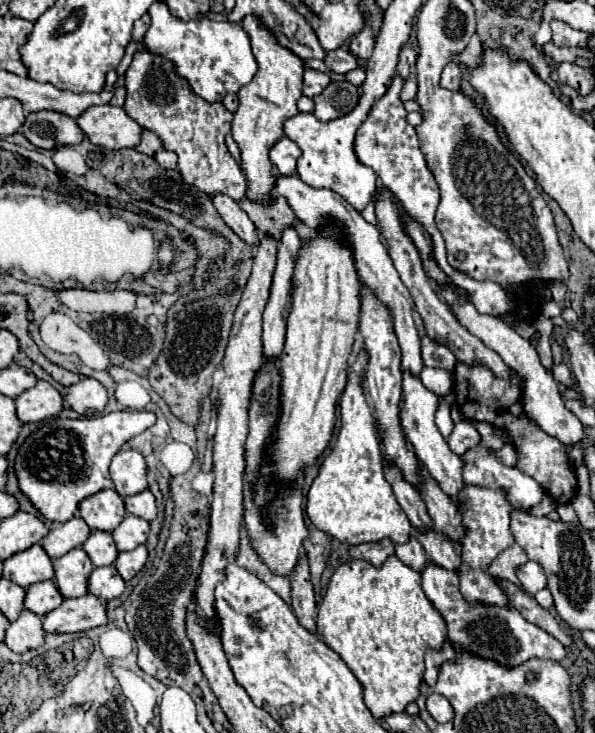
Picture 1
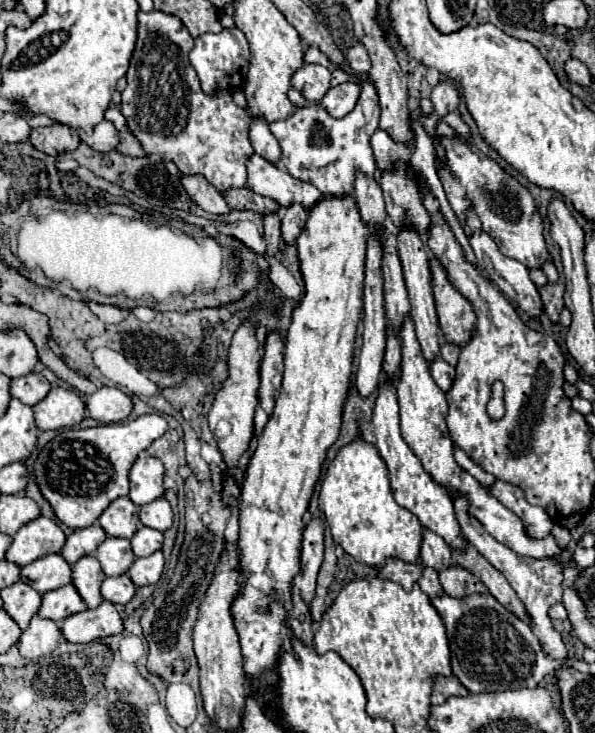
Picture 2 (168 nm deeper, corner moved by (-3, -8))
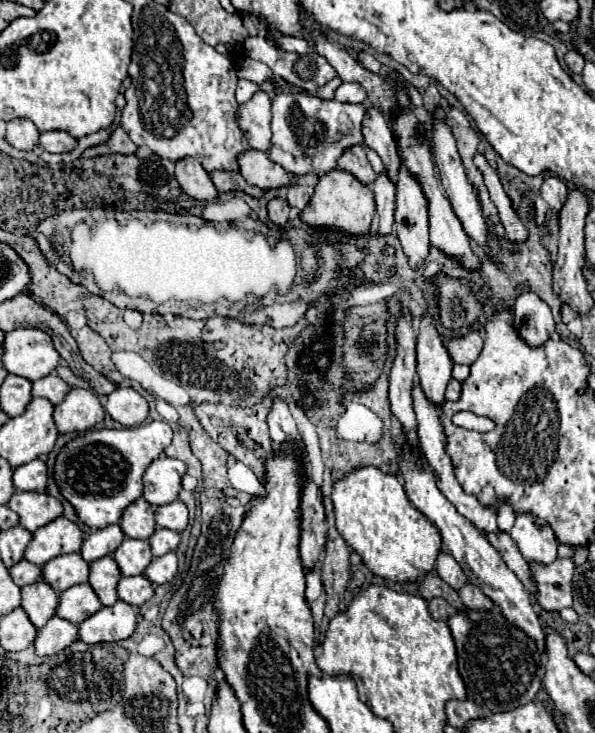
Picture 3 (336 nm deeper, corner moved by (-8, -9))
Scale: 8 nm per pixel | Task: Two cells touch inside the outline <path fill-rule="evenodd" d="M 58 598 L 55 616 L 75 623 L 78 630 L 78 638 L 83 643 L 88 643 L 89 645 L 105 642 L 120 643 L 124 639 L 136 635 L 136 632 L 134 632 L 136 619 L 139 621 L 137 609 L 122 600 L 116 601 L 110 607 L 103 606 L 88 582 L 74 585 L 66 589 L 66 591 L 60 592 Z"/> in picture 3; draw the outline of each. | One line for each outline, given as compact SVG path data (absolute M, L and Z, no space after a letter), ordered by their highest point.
M88 582L60 592L58 598L55 616L75 623L76 626L103 607Z
M122 600L110 607L103 606L77 625L78 638L83 643L121 642L136 635L137 609Z

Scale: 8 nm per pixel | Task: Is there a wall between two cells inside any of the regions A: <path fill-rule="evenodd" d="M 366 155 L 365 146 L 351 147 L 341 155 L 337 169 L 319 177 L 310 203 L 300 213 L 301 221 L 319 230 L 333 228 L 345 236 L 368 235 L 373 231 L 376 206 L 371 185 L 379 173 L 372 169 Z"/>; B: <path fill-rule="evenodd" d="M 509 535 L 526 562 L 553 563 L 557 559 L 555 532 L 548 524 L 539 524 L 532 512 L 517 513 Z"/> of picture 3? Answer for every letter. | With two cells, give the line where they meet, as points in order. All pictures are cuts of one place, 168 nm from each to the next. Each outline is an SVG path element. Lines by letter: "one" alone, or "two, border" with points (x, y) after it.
A: two, border (338, 168), (345, 170), (362, 183), (370, 186)
B: one

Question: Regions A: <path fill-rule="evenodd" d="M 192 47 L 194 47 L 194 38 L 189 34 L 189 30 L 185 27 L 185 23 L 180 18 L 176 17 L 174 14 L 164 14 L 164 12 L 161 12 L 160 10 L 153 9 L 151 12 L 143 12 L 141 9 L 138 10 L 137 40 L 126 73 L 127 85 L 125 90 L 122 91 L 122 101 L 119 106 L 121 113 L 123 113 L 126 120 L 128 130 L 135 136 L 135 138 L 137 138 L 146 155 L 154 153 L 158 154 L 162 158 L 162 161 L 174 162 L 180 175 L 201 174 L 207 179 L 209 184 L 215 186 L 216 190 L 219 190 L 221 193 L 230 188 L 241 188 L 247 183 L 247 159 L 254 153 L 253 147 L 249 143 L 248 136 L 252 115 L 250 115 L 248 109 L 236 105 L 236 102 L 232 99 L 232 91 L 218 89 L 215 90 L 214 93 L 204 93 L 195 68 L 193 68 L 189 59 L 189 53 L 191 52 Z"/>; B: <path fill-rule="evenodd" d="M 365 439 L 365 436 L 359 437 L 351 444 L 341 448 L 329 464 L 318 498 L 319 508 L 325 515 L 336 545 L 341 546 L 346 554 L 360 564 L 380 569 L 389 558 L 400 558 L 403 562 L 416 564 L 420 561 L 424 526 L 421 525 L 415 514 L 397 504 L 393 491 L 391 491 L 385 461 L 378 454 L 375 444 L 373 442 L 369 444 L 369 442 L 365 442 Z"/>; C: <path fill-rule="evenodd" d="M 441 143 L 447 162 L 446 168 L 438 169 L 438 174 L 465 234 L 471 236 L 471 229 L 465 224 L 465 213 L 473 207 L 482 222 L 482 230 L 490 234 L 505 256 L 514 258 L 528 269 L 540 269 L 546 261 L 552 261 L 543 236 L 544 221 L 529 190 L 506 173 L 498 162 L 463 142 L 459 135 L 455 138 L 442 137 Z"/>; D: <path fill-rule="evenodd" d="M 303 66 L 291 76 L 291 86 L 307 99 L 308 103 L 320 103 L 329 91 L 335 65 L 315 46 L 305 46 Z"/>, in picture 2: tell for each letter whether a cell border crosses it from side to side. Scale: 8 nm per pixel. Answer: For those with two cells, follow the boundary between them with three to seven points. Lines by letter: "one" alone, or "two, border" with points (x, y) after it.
A: one
B: one
C: one
D: two, border (304, 63), (321, 63), (332, 70)

